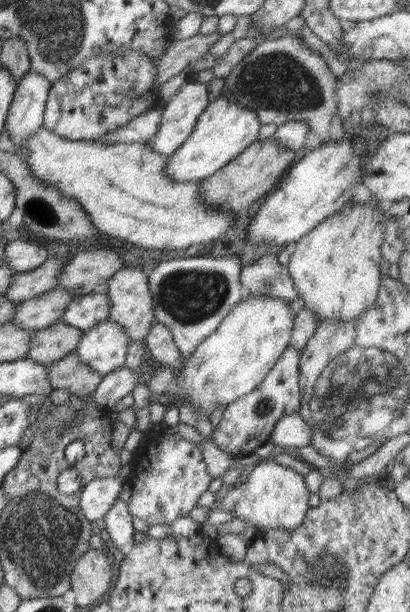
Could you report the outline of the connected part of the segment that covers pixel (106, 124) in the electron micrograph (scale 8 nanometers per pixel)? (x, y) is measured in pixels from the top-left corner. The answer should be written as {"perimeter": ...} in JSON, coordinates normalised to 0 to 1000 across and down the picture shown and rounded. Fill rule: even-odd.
{"perimeter":[[[295,80],[290,88],[222,92],[198,109],[183,109],[141,132],[127,134],[107,180],[107,208],[176,230],[241,230],[283,209],[305,206],[346,183],[363,181],[380,160],[380,121],[388,96],[363,95],[349,83]]]}

